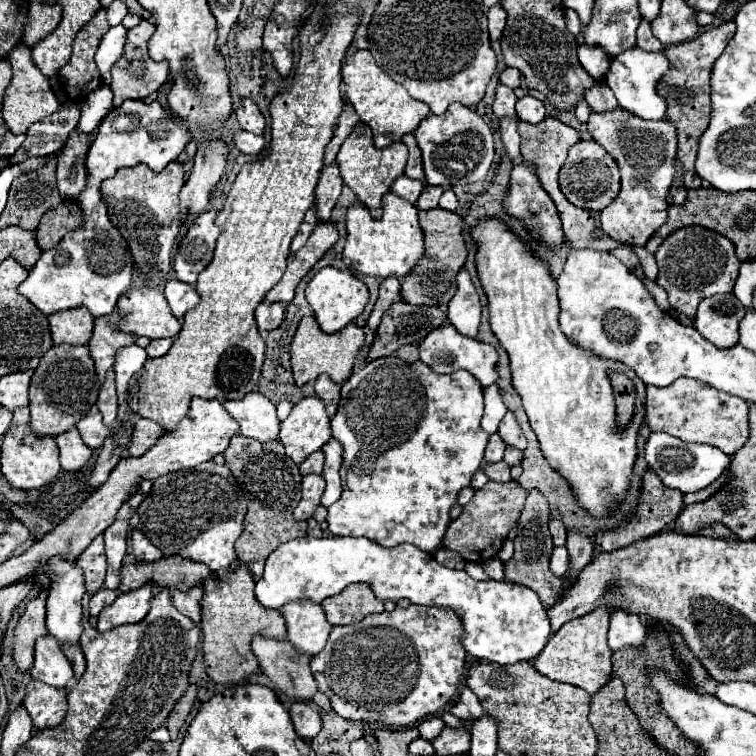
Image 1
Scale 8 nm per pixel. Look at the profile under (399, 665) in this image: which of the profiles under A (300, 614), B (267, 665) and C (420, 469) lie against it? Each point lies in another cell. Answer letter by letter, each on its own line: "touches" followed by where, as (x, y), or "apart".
A: touches (325, 644)
B: touches (313, 674)
C: apart

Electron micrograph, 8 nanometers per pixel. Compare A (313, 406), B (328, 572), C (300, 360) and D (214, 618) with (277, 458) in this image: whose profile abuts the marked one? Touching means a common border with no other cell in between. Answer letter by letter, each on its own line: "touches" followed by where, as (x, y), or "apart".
A: touches (286, 453)
B: touches (273, 551)
C: apart
D: touches (249, 570)

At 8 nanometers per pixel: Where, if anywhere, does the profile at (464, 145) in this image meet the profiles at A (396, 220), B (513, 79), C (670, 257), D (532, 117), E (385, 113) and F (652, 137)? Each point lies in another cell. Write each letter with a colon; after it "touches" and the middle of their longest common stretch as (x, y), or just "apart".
A: apart
B: apart
C: apart
D: apart
E: touches (420, 121)
F: apart

